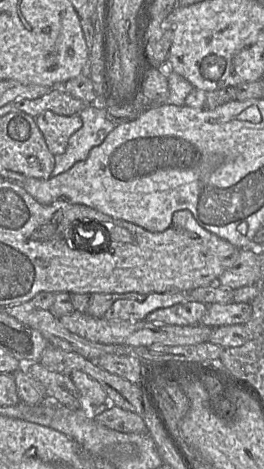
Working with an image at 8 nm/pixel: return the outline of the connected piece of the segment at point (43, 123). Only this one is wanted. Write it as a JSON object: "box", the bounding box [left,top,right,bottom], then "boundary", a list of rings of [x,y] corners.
{"box":[35,111,83,156],"boundary":[[[52,111],[42,112],[35,117],[35,121],[54,156],[65,152],[70,136],[83,124],[79,114],[63,116]]]}

